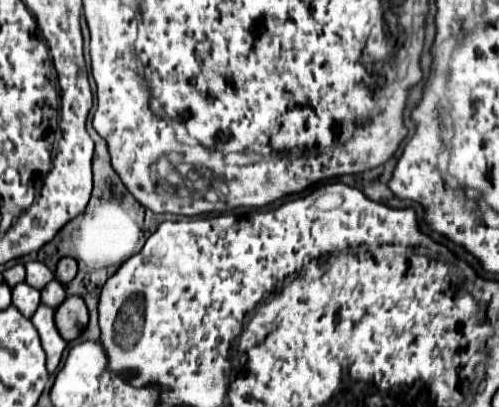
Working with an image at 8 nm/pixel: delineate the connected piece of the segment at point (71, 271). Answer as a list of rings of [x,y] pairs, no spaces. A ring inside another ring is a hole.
[[[62,257],[58,261],[58,269],[56,269],[56,279],[60,283],[70,283],[74,277],[76,277],[76,271],[78,271],[78,265],[72,257]]]

